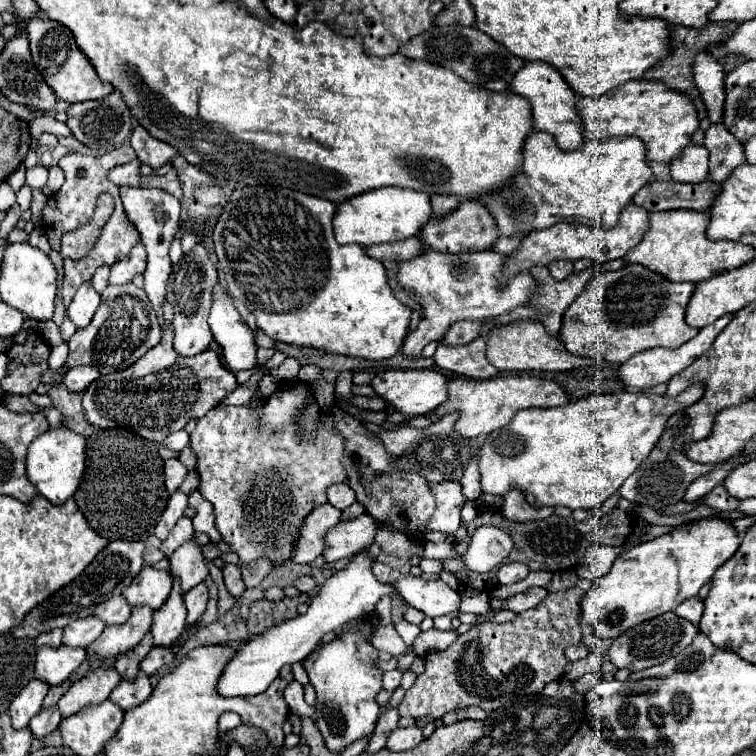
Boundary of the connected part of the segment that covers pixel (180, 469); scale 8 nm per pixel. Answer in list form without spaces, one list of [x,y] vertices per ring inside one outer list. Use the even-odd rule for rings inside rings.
[[[170,458],[164,462],[164,474],[166,474],[166,488],[172,494],[176,488],[180,488],[182,480],[186,478],[186,466],[178,458]]]

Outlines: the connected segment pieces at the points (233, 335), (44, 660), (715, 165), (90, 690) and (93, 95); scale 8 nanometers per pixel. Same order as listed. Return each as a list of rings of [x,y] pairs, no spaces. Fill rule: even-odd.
[[[222,284],[216,286],[216,298],[210,310],[208,324],[214,332],[214,340],[222,348],[226,366],[232,372],[252,370],[258,366],[256,362],[258,346],[254,340],[254,332],[242,320],[238,310],[232,306],[232,300]]]
[[[40,646],[36,648],[36,678],[46,680],[50,686],[62,684],[86,658],[84,648],[72,646]]]
[[[712,124],[706,130],[704,146],[710,152],[710,180],[714,182],[724,182],[732,168],[746,162],[742,144],[724,128],[724,124]]]
[[[100,666],[94,672],[88,672],[84,678],[76,680],[68,692],[58,700],[58,708],[62,716],[72,716],[80,712],[88,704],[100,704],[110,696],[110,692],[118,686],[122,676],[116,672],[116,668]]]
[[[30,18],[28,26],[26,26],[26,34],[30,38],[30,50],[32,50],[32,60],[36,64],[36,68],[40,70],[40,74],[44,76],[46,84],[52,88],[52,92],[72,104],[72,102],[84,102],[84,100],[100,100],[104,96],[108,96],[108,92],[112,92],[112,84],[102,82],[90,60],[80,52],[80,48],[74,42],[74,36],[68,28],[64,28],[58,22],[52,22],[48,18]]]

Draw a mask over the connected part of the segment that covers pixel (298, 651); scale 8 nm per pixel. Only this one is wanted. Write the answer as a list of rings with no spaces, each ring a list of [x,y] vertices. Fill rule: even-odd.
[[[366,550],[352,556],[352,560],[346,564],[346,568],[338,570],[334,576],[330,576],[318,592],[312,596],[312,602],[306,610],[306,614],[298,614],[292,620],[286,620],[278,626],[272,626],[264,630],[258,636],[248,638],[236,652],[236,656],[224,666],[224,672],[218,678],[216,692],[220,696],[254,696],[264,692],[272,680],[278,676],[280,668],[284,664],[294,664],[304,660],[320,642],[320,638],[326,632],[332,632],[340,626],[344,626],[348,620],[356,618],[368,618],[374,612],[376,602],[384,594],[392,595],[392,624],[396,625],[403,620],[405,604],[400,594],[390,584],[380,584],[372,574],[372,564],[376,558]]]

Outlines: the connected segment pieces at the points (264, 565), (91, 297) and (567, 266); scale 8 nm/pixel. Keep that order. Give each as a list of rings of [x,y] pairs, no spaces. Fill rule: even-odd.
[[[258,558],[256,562],[250,562],[250,564],[242,564],[242,578],[246,582],[248,588],[252,586],[258,586],[272,570],[272,562],[268,558]]]
[[[88,282],[88,284],[80,286],[80,290],[76,292],[66,314],[76,324],[76,328],[86,328],[98,308],[98,304],[100,304],[100,294]]]
[[[556,260],[548,266],[550,274],[556,278],[556,280],[566,280],[570,274],[572,274],[572,262],[568,260]]]

